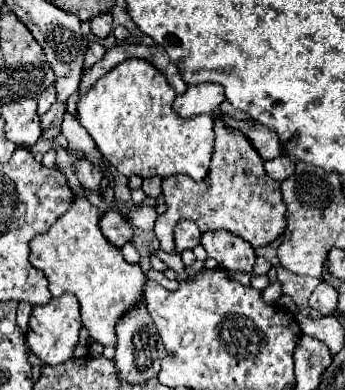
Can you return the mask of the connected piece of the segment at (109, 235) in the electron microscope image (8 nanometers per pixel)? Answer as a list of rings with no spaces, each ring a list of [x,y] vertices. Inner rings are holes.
[[[104,213],[100,219],[100,229],[104,237],[118,249],[132,241],[132,227],[124,221],[124,217],[120,217],[120,213]]]

